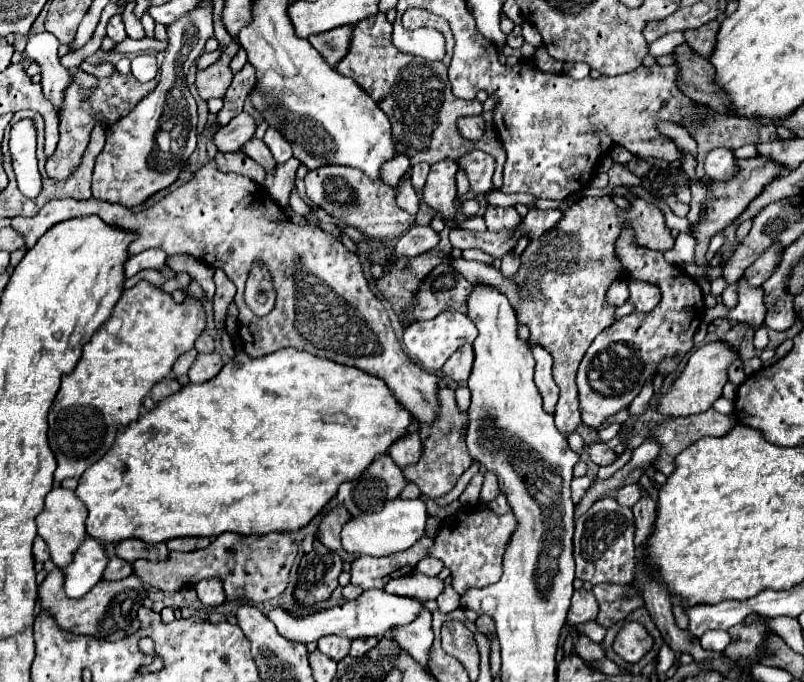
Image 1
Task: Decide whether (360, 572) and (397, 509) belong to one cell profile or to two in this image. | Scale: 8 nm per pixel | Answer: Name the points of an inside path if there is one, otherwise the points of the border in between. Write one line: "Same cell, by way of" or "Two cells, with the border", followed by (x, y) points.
Two cells, with the border (360, 556), (372, 555), (374, 558), (384, 558), (387, 555), (409, 550), (409, 547), (412, 547), (421, 537), (425, 536)

